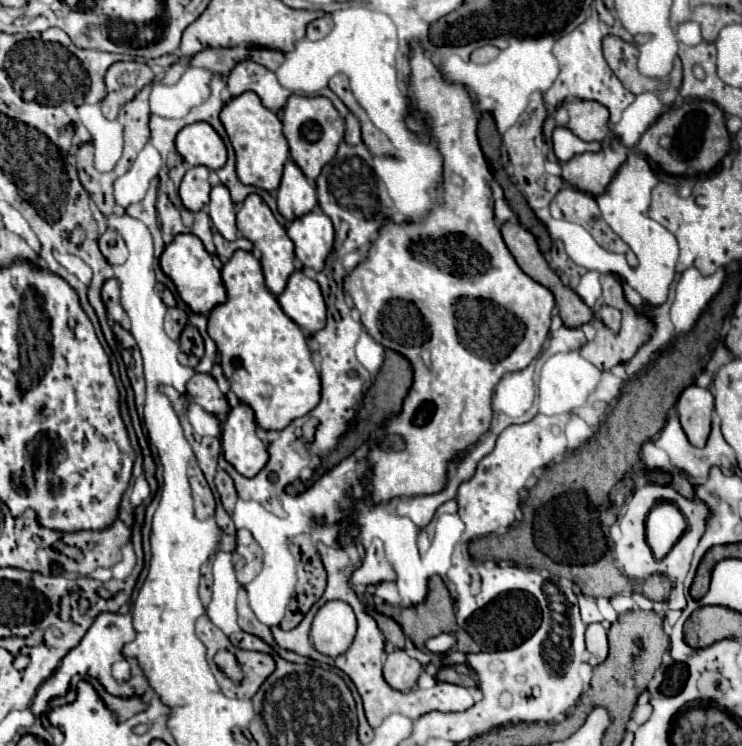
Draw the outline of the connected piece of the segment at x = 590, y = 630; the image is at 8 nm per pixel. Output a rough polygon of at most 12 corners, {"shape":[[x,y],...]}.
{"shape":[[589,624],[585,632],[589,664],[607,658],[607,630]]}

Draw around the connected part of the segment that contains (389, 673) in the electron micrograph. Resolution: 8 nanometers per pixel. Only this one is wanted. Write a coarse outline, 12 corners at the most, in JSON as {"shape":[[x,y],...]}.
{"shape":[[393,650],[383,678],[395,690],[411,690],[421,664],[405,650]]}

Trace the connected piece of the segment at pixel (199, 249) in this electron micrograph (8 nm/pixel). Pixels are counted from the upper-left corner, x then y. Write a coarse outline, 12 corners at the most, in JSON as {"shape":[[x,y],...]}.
{"shape":[[195,234],[159,258],[179,298],[209,314],[227,300],[221,272]]}

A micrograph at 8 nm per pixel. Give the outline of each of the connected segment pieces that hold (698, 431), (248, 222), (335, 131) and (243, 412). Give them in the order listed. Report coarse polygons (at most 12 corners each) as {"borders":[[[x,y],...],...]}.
{"borders":[[[697,384],[677,400],[687,440],[703,448],[711,432],[713,394]],[[259,194],[237,228],[261,254],[265,286],[279,296],[293,274],[293,242]],[[289,96],[283,134],[315,182],[345,122],[325,96]],[[247,404],[221,430],[225,460],[247,478],[269,460]]]}

